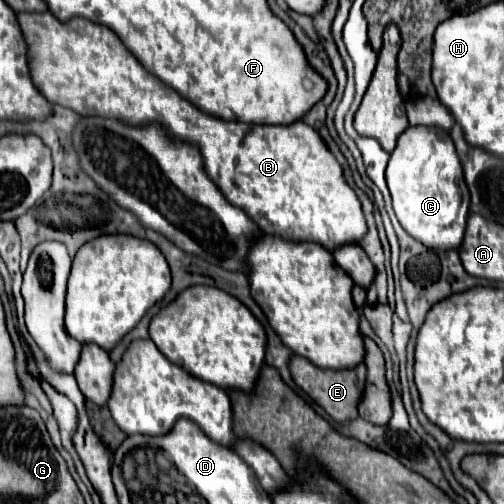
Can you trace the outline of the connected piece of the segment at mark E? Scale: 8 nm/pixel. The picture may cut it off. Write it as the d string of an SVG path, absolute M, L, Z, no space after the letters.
M292 355L288 367L290 367L290 373L292 373L294 383L304 393L308 393L334 421L346 423L346 421L350 421L350 419L354 419L358 415L356 413L356 405L362 399L364 379L366 379L366 367L364 367L364 363L358 363L352 369L334 371L334 369L320 369L312 361L308 361L308 359L300 357L300 355Z

